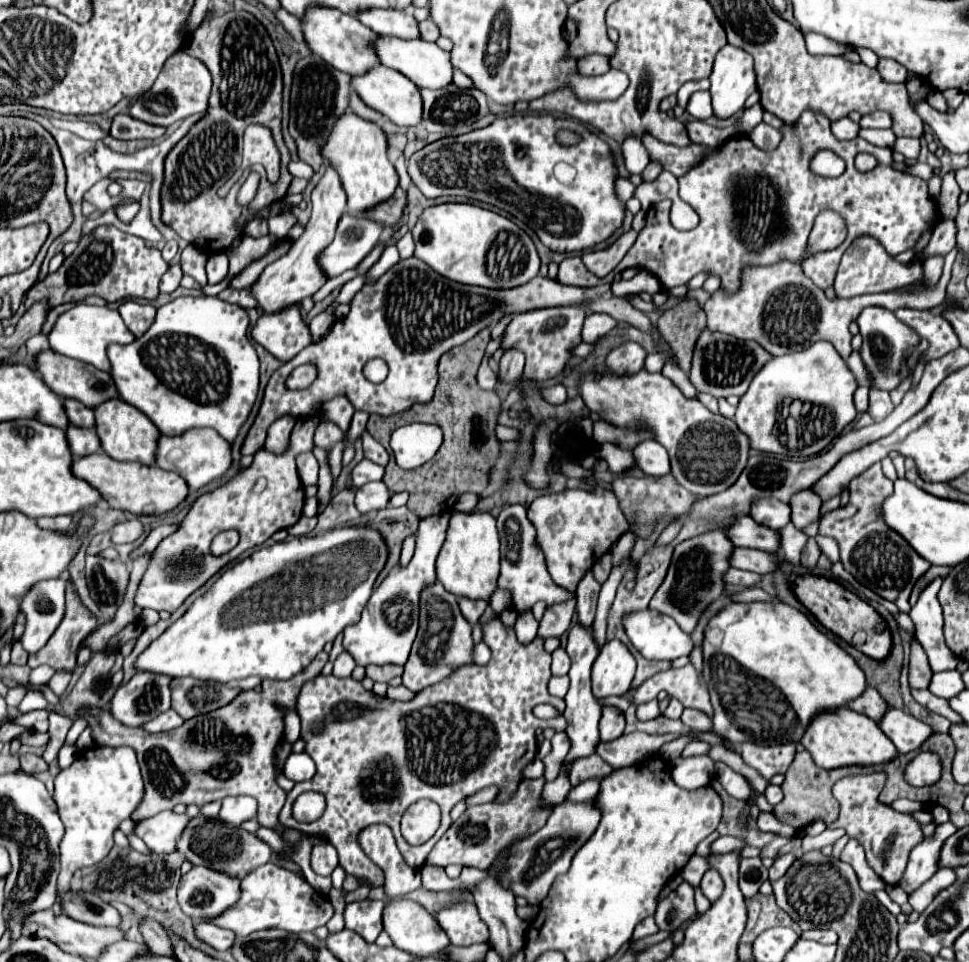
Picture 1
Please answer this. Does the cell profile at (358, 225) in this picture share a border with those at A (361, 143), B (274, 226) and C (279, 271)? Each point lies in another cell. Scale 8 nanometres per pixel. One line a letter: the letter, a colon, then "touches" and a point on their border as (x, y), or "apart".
A: touches (354, 215)
B: apart
C: touches (326, 247)

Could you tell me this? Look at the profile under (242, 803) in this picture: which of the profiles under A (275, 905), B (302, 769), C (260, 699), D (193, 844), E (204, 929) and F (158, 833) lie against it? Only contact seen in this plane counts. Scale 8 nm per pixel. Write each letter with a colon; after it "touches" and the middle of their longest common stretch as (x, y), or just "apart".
A: apart
B: apart
C: touches (245, 794)
D: touches (226, 822)
E: apart
F: apart

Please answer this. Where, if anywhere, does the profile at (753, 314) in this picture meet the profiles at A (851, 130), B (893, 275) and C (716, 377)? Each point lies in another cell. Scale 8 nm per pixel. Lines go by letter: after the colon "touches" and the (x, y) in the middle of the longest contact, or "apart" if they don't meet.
A: apart
B: touches (865, 293)
C: touches (742, 339)

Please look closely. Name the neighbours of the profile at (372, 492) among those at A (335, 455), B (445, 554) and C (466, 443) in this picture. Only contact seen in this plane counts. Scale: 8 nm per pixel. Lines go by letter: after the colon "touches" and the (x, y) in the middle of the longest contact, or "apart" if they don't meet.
A: apart
B: apart
C: touches (386, 486)

